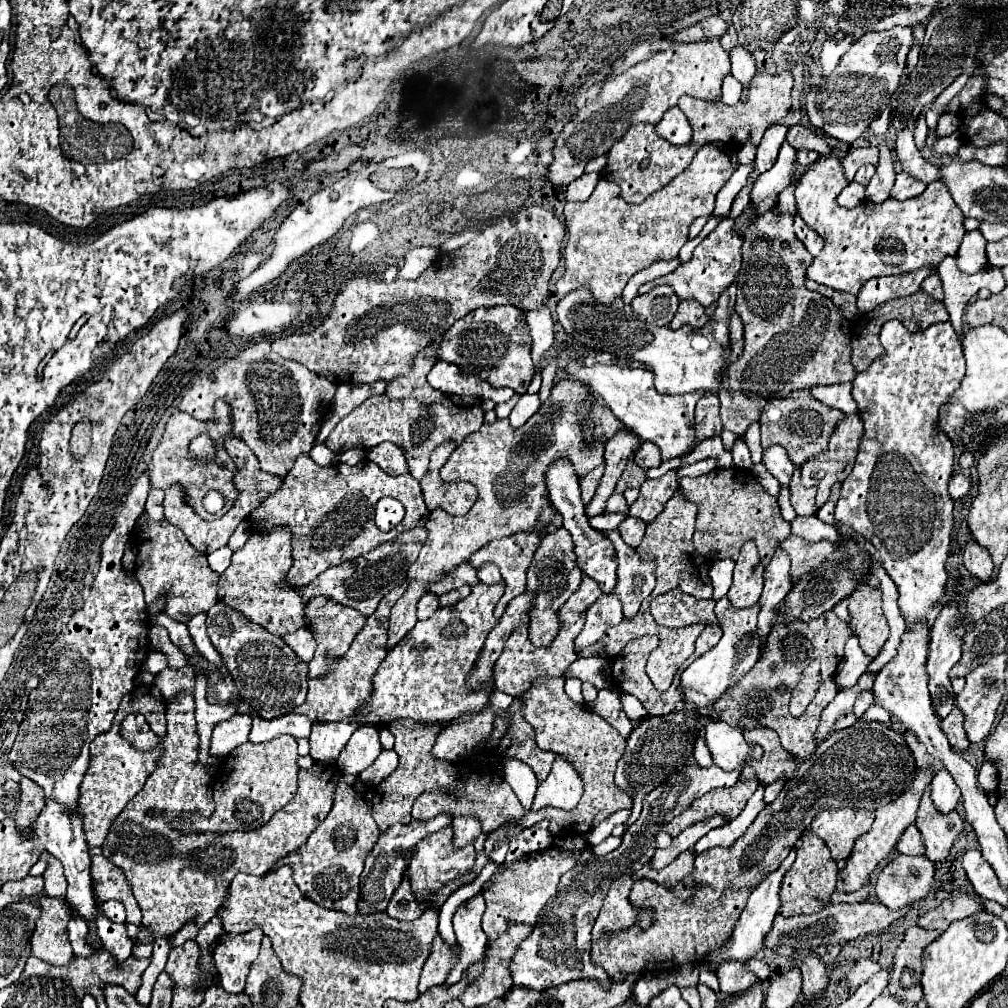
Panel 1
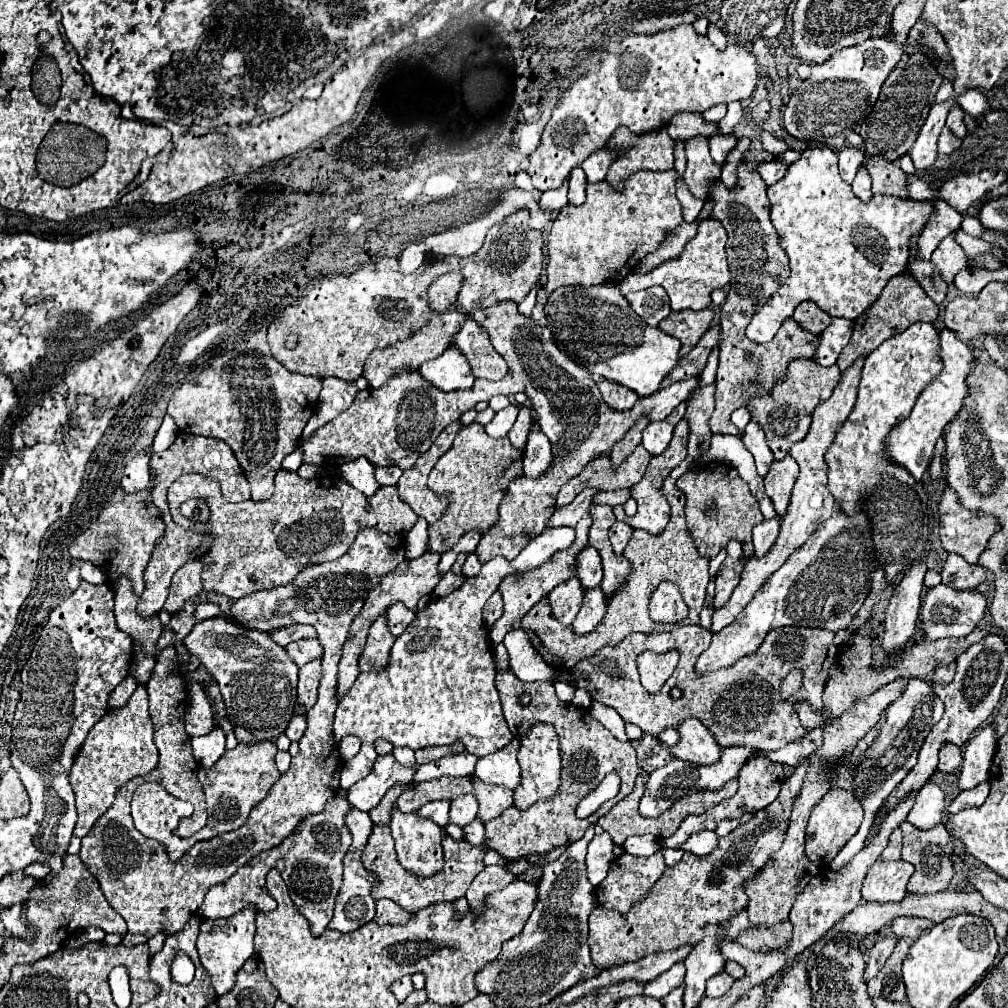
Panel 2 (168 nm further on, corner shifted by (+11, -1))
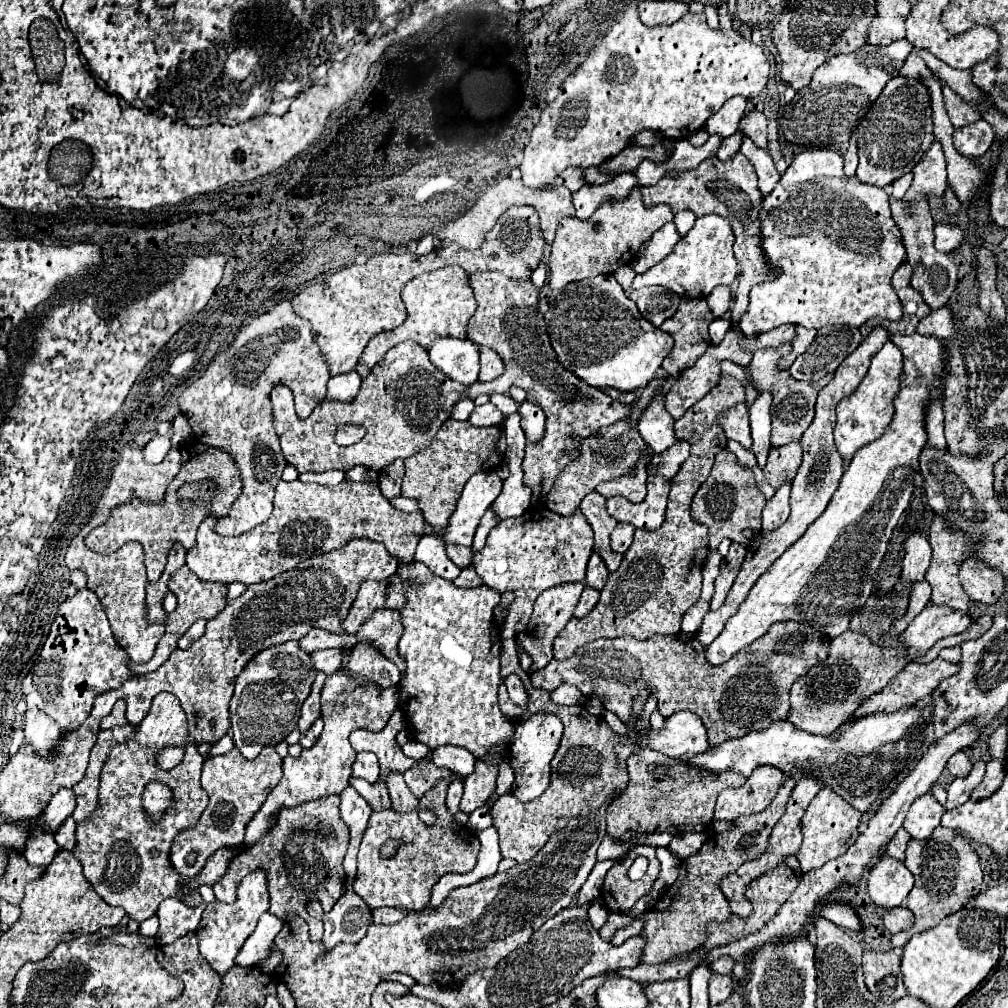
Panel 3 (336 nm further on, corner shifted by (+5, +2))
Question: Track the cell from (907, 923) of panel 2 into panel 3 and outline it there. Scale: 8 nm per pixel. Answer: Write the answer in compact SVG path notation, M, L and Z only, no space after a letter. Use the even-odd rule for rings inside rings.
M894 907L894 909L886 911L886 913L882 915L882 921L884 921L884 927L886 927L890 933L898 933L898 931L910 929L910 927L914 925L912 911L906 909L906 907Z

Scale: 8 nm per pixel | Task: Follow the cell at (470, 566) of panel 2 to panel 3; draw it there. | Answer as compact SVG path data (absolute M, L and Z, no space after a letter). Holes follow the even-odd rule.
M448 545L446 547L446 555L452 563L456 563L458 567L468 567L472 561L472 549L468 547L460 547L460 545Z

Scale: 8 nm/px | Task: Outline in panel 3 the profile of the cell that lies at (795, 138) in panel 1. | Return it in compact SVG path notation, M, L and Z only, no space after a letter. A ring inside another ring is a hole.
M752 111L752 113L746 113L742 117L742 121L738 123L738 131L746 133L758 147L766 147L766 117L758 111Z

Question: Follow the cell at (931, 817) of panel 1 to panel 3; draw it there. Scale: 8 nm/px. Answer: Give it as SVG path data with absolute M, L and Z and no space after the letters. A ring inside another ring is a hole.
M946 827L934 829L932 837L924 839L924 841L910 839L904 865L912 871L912 875L916 879L914 887L906 899L906 907L914 915L918 915L918 919L916 919L914 927L900 931L892 937L892 947L900 947L900 949L908 943L908 939L914 933L926 931L926 929L938 925L944 917L966 907L968 901L980 893L980 887L982 887L982 867L980 867L976 851L960 833L946 829Z

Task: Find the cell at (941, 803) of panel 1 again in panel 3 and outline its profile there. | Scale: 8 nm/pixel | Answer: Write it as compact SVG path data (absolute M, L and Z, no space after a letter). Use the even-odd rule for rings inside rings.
M926 793L912 803L904 819L904 829L910 833L912 839L926 839L940 825L942 815L944 807L930 793Z

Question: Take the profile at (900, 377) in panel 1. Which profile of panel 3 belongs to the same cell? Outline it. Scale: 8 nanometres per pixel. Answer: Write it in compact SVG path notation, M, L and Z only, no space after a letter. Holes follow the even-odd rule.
M888 341L876 353L876 357L872 357L870 369L866 377L860 381L858 389L836 405L838 421L834 427L834 439L844 463L848 463L862 445L878 439L892 421L892 401L900 391L900 373L902 373L902 353L892 341Z

